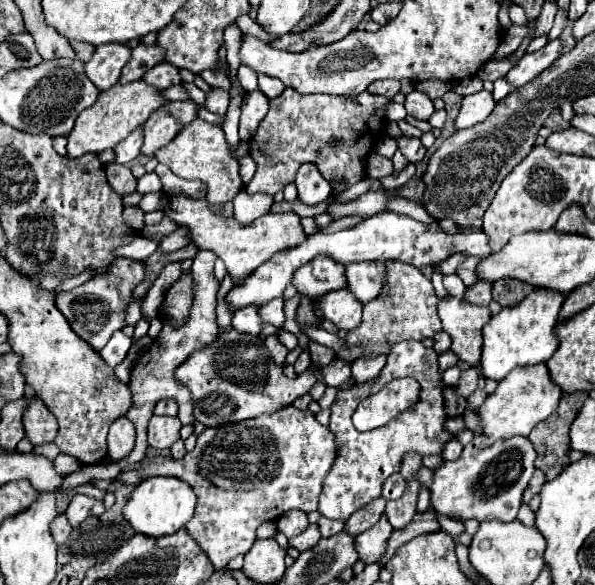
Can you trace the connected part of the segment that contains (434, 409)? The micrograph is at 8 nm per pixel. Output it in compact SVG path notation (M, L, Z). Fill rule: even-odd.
M415 340L399 342L397 346L393 346L391 354L387 356L385 368L376 379L339 391L331 406L329 430L337 438L339 456L337 456L337 462L333 464L333 470L329 470L325 478L325 486L319 498L319 512L325 518L345 522L353 512L361 510L363 506L367 506L369 502L381 496L383 482L391 474L401 470L401 462L405 454L409 452L417 452L421 456L441 454L443 446L455 438L455 434L445 430L447 418L449 416L445 412L445 384L441 382L437 352L433 348L425 348L421 342L415 342ZM405 376L417 378L417 382L421 384L419 402L413 404L407 412L399 414L389 424L385 424L383 428L375 428L371 432L357 432L351 422L351 416L359 402L367 398L375 387L379 386L377 384L387 384L395 378L405 378Z

